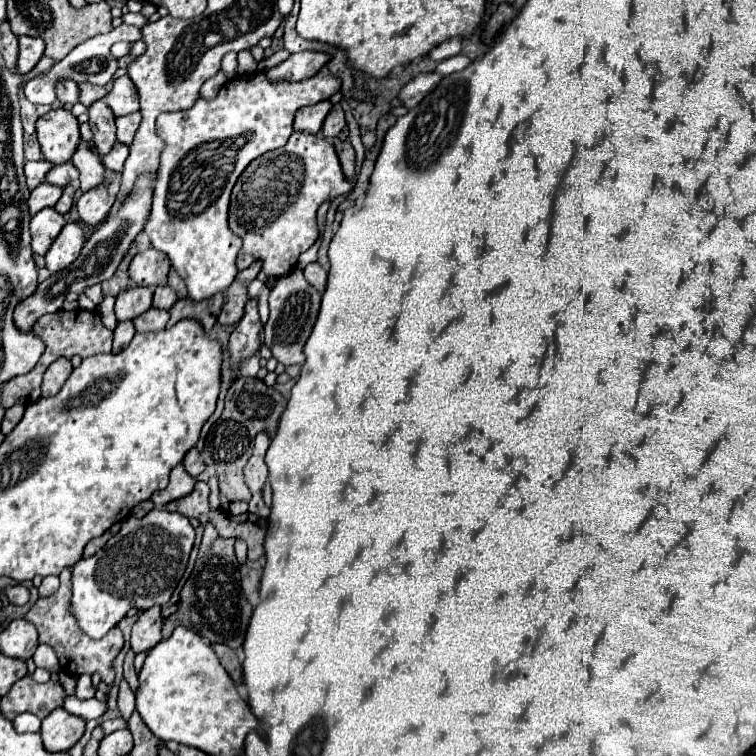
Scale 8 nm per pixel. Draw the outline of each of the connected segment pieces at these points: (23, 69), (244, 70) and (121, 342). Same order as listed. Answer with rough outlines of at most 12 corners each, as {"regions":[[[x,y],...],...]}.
{"regions":[[[18,37],[18,73],[28,73],[44,55],[44,41]],[[250,51],[238,53],[238,75],[250,75],[258,63]],[[132,321],[114,329],[114,353],[124,349],[134,337]]]}

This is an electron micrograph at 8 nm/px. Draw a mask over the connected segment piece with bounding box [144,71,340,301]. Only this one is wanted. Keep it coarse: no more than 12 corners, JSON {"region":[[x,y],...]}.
{"region":[[230,79],[162,113],[144,231],[202,301],[238,273],[240,173],[340,79]]}

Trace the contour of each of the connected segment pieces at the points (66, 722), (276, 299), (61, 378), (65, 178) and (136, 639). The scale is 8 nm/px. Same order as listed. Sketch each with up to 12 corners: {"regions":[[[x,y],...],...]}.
{"regions":[[[64,709],[42,721],[42,745],[70,751],[84,733],[84,721]],[[302,269],[268,295],[264,343],[282,365],[304,363],[320,293]],[[56,359],[44,373],[42,397],[56,395],[72,373],[70,359]],[[72,163],[54,165],[46,181],[58,187],[78,181]],[[160,607],[140,615],[132,627],[132,651],[150,651],[160,643]]]}

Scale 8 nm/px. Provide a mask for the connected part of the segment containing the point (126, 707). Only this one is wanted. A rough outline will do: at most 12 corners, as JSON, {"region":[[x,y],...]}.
{"region":[[120,681],[118,709],[128,721],[135,709],[135,694],[126,681]]}

